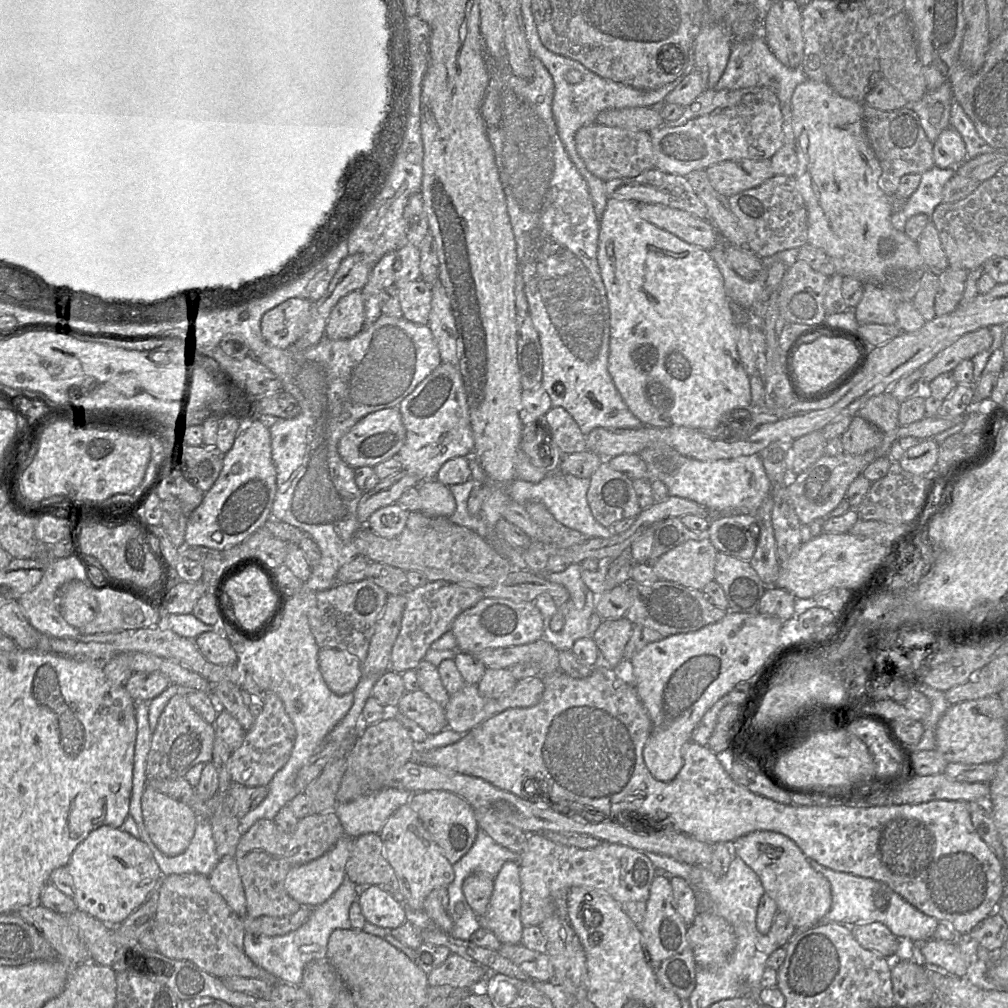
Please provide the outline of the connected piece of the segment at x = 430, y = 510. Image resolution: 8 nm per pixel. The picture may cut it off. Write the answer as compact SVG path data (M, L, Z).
M436 478L426 480L418 486L423 513L433 517L450 517L455 509L456 502L449 487Z

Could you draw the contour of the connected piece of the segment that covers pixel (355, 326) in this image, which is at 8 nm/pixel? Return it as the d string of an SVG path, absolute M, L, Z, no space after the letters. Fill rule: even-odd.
M361 291L342 297L334 306L325 328L325 337L343 340L356 336L365 327L365 308Z

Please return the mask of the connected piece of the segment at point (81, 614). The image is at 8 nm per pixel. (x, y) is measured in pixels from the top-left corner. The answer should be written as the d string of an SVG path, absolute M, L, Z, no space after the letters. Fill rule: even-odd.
M72 580L59 588L58 608L68 624L83 628L94 620L99 604L90 584L87 586L80 580Z

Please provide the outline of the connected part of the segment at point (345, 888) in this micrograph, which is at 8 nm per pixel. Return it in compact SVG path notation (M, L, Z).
M346 876L333 895L316 908L311 909L307 921L295 931L280 936L256 935L246 932L244 953L257 966L272 974L278 981L301 985L304 967L312 960L326 959L330 934L335 929L350 929L349 909L357 900L356 884Z

